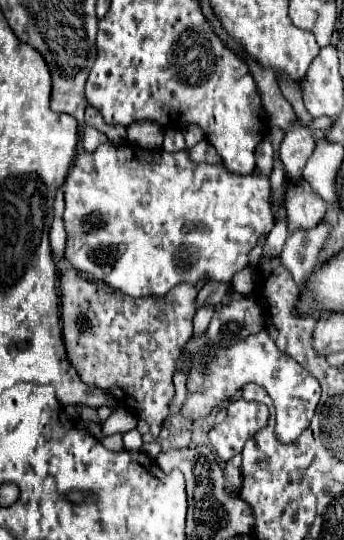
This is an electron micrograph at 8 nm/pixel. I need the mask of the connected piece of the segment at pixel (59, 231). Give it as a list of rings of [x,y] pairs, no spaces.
[[[63,189],[57,191],[55,195],[55,205],[53,205],[53,223],[51,223],[51,233],[49,233],[49,241],[51,241],[51,249],[55,253],[57,259],[63,259],[61,251],[65,245],[65,229],[63,229]]]

